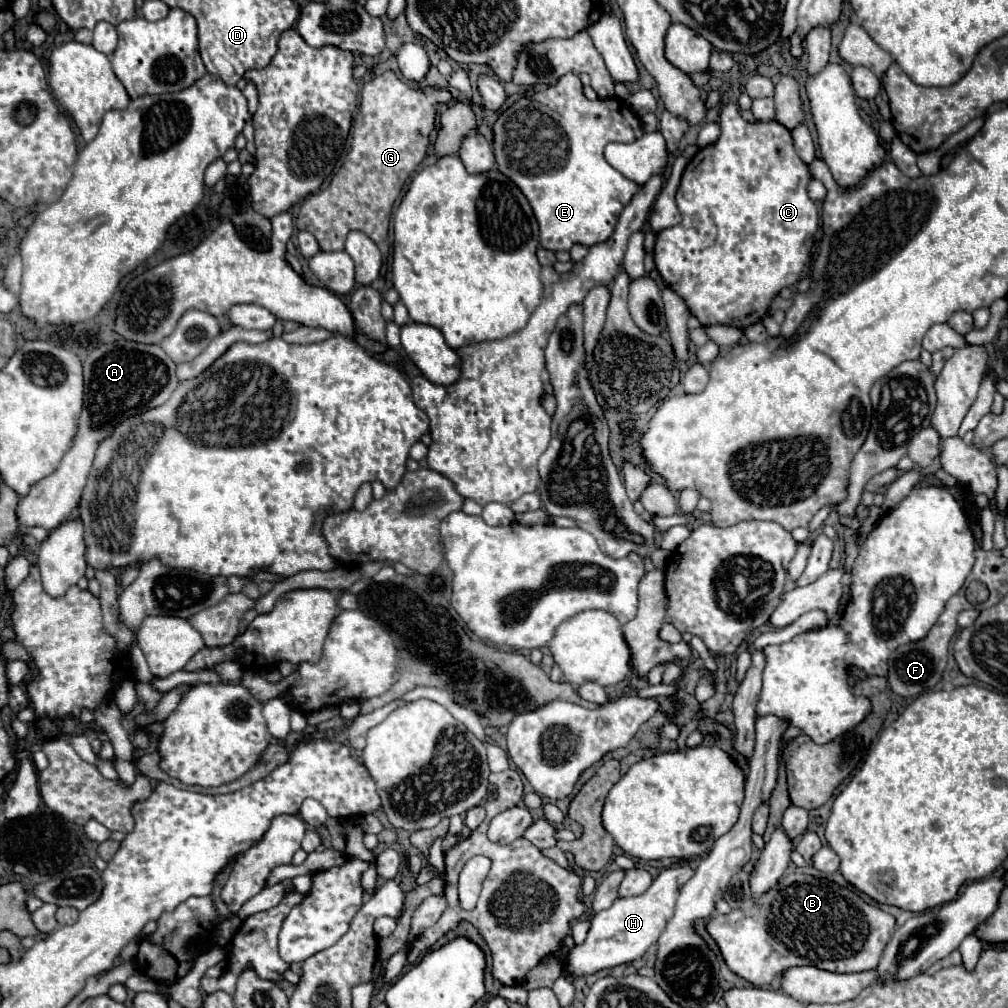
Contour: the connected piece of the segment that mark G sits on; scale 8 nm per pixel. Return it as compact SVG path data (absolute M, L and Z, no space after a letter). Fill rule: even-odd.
M390 71L364 83L346 161L324 191L308 195L302 201L296 227L310 231L322 251L344 251L346 235L354 229L362 231L378 245L386 259L392 205L400 195L400 187L406 185L408 177L426 157L428 135L436 123L436 105L452 101L454 97L444 89L418 91Z

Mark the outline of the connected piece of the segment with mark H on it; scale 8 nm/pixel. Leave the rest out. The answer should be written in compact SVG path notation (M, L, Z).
M678 865L664 869L644 891L642 895L634 897L618 897L612 907L596 913L592 917L592 925L588 931L588 937L582 945L576 945L570 949L566 957L566 971L570 971L574 977L578 975L590 975L600 969L616 967L622 963L630 963L640 959L646 949L658 941L660 933L664 931L666 923L670 921L670 915L674 913L674 903L678 899L680 887L694 875L694 869L688 865Z

